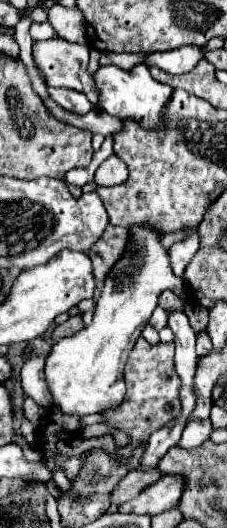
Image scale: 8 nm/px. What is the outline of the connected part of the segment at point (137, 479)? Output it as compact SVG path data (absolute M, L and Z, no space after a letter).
M157 467L153 471L131 471L131 473L127 473L127 477L123 477L117 483L117 487L113 489L111 503L121 505L125 501L131 501L143 487L155 483L159 477L161 477L161 473Z

